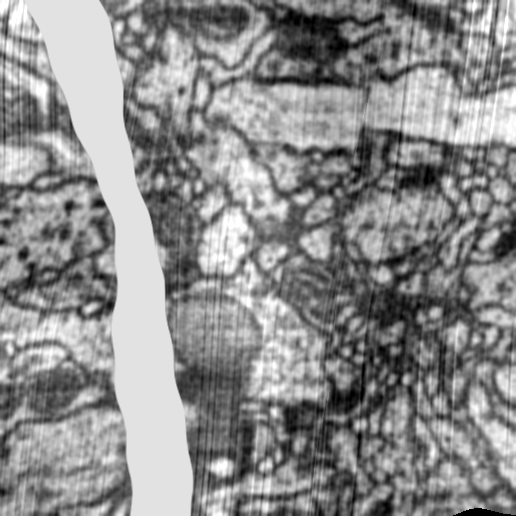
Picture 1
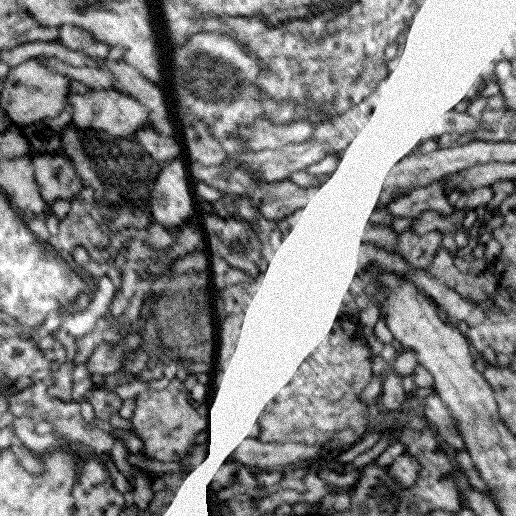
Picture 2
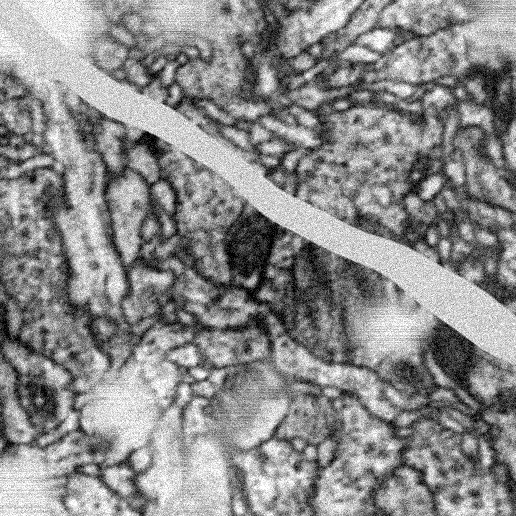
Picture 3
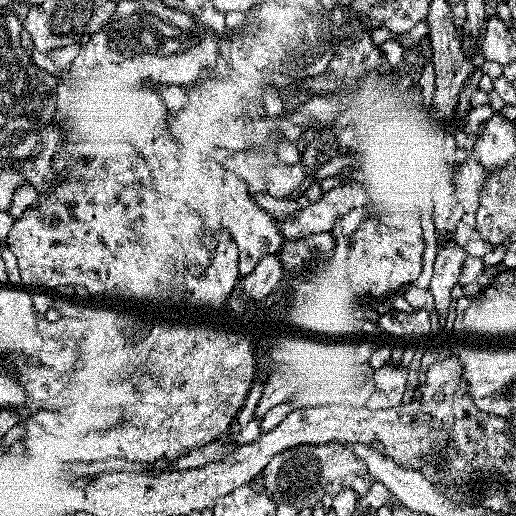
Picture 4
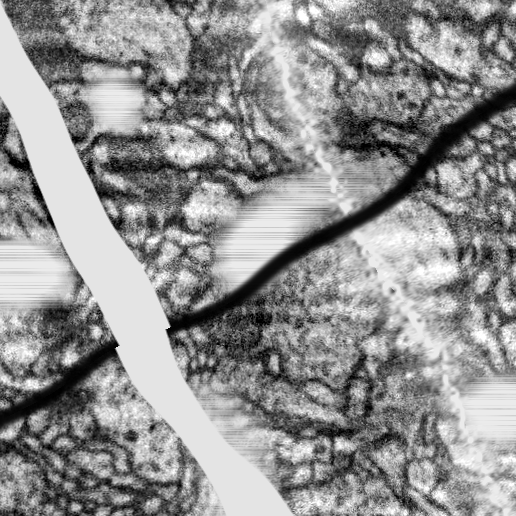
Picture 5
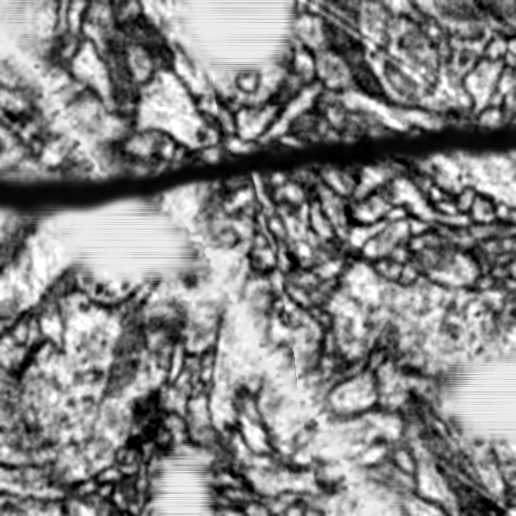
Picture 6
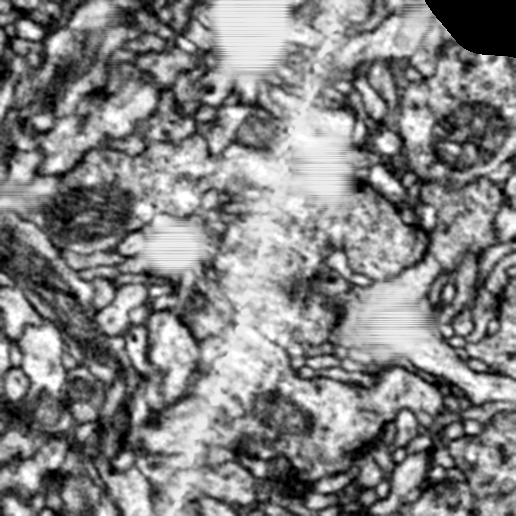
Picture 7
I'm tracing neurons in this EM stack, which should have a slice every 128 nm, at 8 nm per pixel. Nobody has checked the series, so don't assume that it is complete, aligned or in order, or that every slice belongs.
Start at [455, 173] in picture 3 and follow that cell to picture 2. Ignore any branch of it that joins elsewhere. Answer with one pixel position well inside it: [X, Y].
[265, 478]

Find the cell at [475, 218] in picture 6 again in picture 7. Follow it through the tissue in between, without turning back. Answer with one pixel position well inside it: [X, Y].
[381, 77]

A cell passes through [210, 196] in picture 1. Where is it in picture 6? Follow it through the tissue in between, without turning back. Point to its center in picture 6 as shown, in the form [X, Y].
[250, 123]

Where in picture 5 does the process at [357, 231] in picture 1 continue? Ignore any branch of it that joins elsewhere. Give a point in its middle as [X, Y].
[456, 175]

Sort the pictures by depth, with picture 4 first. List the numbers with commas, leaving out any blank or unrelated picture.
4, 1, 3, 2, 5, 7, 6

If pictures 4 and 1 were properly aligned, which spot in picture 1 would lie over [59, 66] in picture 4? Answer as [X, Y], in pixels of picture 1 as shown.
[28, 68]

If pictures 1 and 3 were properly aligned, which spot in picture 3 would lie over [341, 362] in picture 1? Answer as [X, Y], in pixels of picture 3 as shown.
[357, 141]

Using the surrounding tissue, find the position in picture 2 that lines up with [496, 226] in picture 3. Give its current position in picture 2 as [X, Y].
[190, 464]

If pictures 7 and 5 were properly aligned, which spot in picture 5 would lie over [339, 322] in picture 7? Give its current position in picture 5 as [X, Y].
[231, 336]

